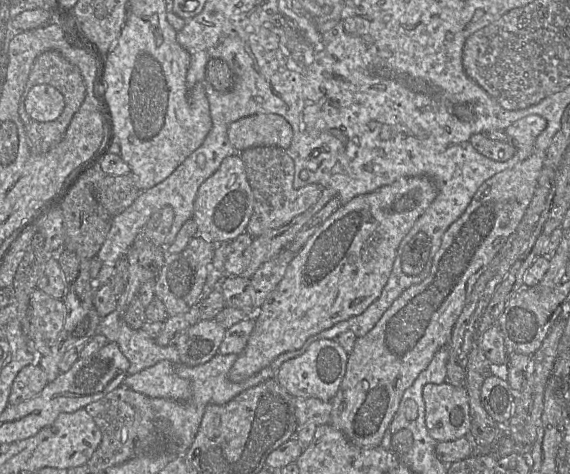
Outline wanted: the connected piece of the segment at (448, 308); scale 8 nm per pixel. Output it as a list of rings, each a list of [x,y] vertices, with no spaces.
[[[535,151],[514,167],[487,179],[464,213],[445,231],[424,279],[407,288],[374,328],[357,338],[344,379],[332,403],[330,423],[360,448],[380,446],[403,394],[436,353],[447,347],[472,289],[516,230],[534,195],[545,153]]]

